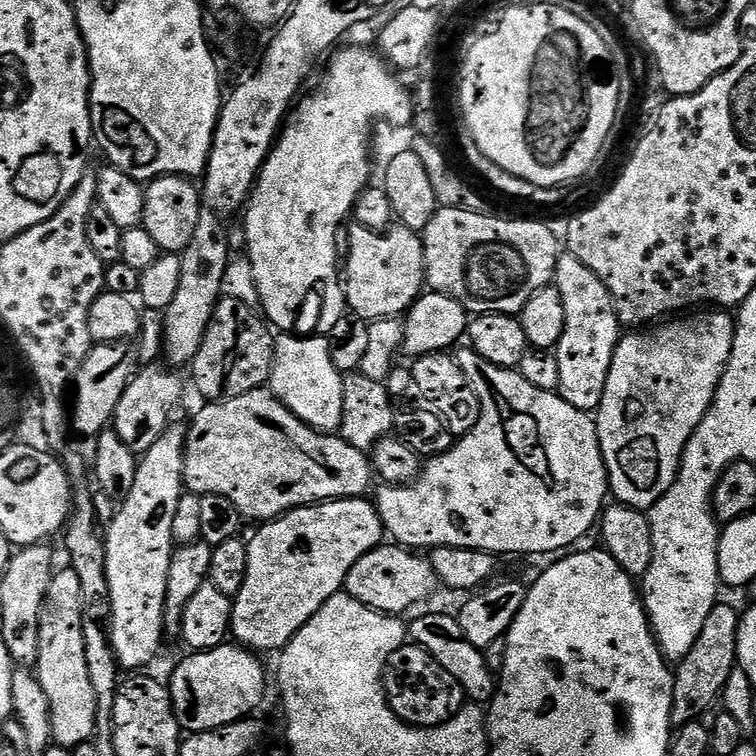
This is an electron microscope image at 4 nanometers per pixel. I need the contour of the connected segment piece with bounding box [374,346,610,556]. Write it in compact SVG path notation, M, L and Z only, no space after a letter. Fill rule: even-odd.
M471 346L461 347L459 351L455 353L458 366L462 366L462 374L468 376L468 380L472 383L472 389L474 389L480 399L480 417L478 422L465 436L459 437L448 452L444 452L440 456L431 457L421 467L420 475L412 483L396 484L391 486L392 488L384 488L380 493L378 493L379 491L375 493L376 513L379 514L380 520L384 524L385 533L395 543L409 550L424 550L420 548L425 548L425 550L434 548L473 548L474 550L482 550L493 554L513 552L516 556L540 556L543 552L560 554L565 550L571 549L576 546L571 546L571 544L578 543L591 528L593 531L597 527L598 521L606 507L606 501L610 496L608 471L602 458L595 419L589 413L570 406L570 402L566 402L559 394L538 390L538 386L530 386L530 382L526 382L526 378L522 378L519 371L511 368L499 368L490 362L486 362L486 358L482 358L482 354L475 352Z

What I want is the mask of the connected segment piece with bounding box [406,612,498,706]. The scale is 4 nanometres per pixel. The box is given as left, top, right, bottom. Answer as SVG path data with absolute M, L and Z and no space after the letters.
M428 612L425 616L418 617L413 624L409 623L406 632L411 643L425 648L454 677L454 682L462 686L464 695L469 701L484 706L495 696L498 687L497 677L490 670L483 651L464 640L455 615L443 616L440 612Z

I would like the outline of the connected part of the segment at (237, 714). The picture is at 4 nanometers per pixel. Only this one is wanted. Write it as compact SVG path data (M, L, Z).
M226 642L209 652L192 652L172 672L172 709L185 733L195 734L225 728L239 720L251 717L264 696L264 668L257 653L235 643Z

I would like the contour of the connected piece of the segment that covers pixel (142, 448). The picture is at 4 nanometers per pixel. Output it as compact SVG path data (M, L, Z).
M164 366L158 367L141 367L129 379L111 422L111 427L118 438L122 438L122 443L130 446L130 450L137 454L150 450L150 446L154 446L154 442L162 436L173 421L172 411L179 406L180 395L184 392L184 384L176 377L179 375L175 371Z

